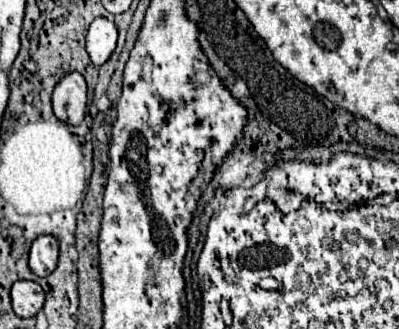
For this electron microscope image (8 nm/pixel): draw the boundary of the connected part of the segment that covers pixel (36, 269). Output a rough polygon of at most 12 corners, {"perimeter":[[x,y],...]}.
{"perimeter":[[38,236],[30,248],[30,270],[52,274],[58,262],[58,240]]}

